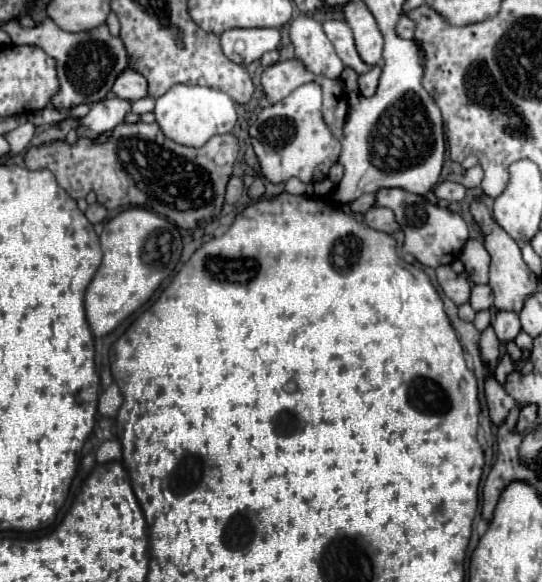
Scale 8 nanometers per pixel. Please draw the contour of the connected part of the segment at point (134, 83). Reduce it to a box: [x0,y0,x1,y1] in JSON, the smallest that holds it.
[113,69,149,103]

